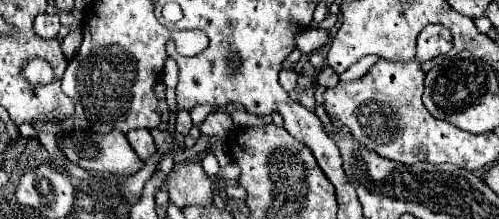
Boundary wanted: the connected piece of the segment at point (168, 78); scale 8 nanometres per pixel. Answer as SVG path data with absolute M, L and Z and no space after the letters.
M167 58L165 62L165 68L163 68L163 82L167 84L167 104L171 108L175 108L175 96L173 96L173 90L177 86L177 80L179 80L179 68L177 68L177 62L173 58Z

